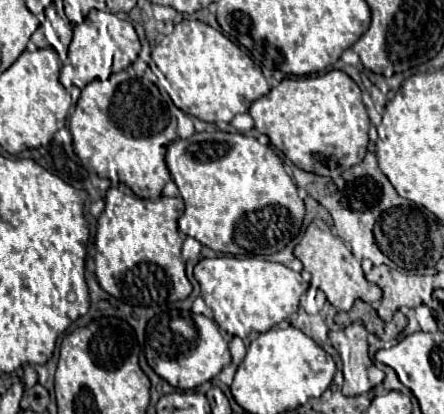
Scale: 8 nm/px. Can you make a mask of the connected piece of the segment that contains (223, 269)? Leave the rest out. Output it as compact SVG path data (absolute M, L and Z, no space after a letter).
M225 255L215 259L201 259L195 265L195 279L201 285L203 301L213 309L215 323L229 335L241 339L251 331L263 333L293 315L299 307L301 295L307 291L307 283L301 273L273 263L263 255Z

